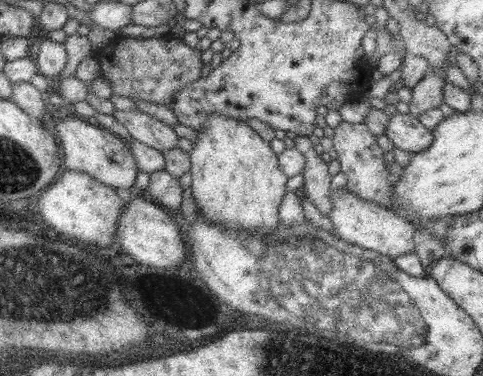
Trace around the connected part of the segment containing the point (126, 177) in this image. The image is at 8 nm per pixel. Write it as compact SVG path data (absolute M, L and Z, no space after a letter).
M65 117L56 123L58 140L64 153L62 162L68 171L84 172L99 183L112 188L130 188L136 182L139 168L130 145L102 126L95 126L77 117Z

